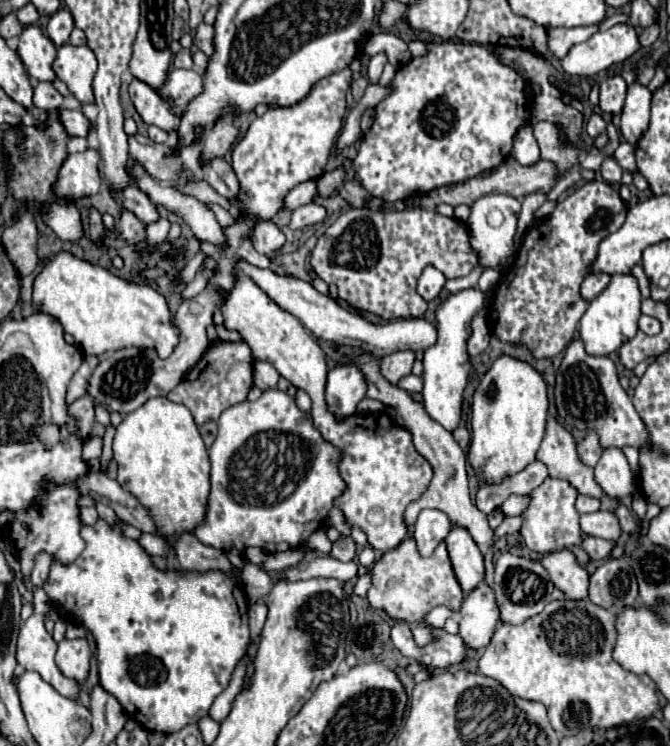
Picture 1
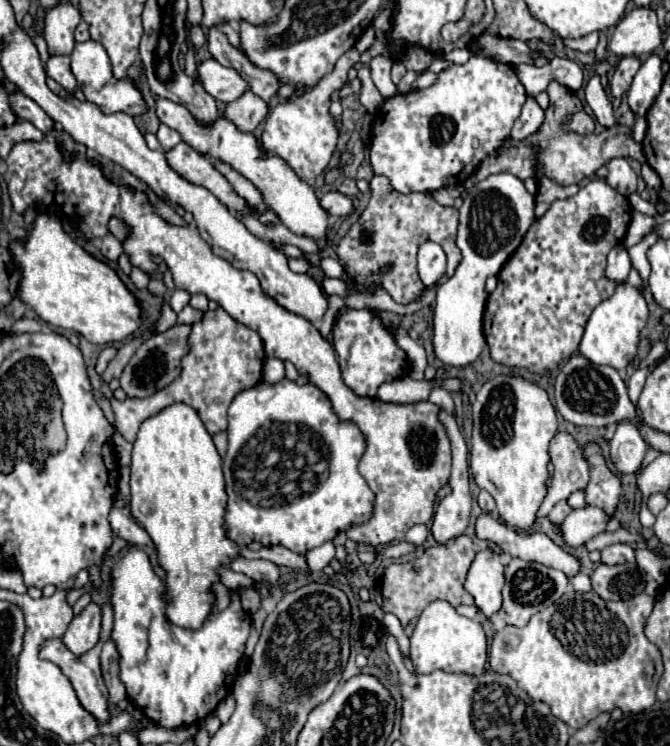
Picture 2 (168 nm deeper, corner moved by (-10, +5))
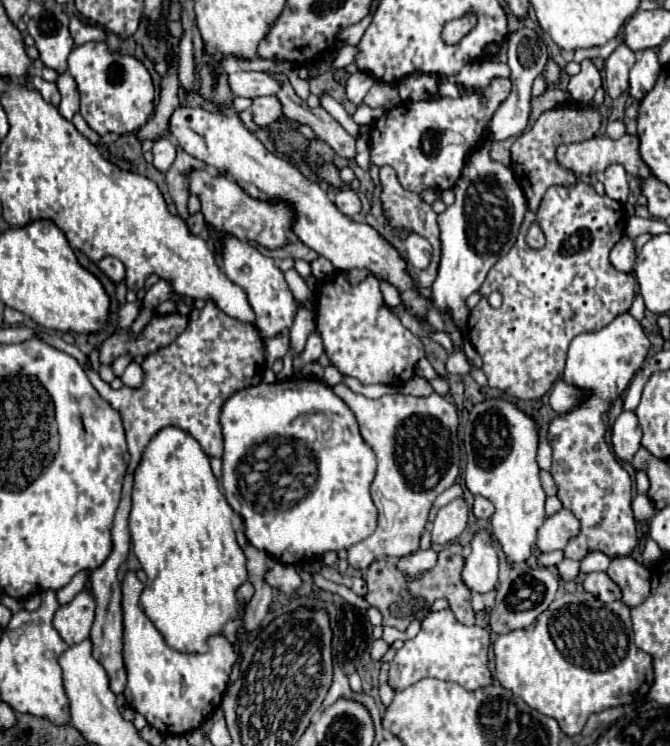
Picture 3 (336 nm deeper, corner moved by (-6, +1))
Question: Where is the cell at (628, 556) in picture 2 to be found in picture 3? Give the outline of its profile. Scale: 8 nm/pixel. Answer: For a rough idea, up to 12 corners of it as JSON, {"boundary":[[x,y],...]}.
{"boundary":[[630,556],[612,558],[608,576],[630,608],[650,594],[650,572]]}

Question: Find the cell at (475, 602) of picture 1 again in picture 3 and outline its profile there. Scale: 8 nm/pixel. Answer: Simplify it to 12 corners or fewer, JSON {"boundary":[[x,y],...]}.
{"boundary":[[478,530],[462,580],[474,592],[498,582],[498,550],[488,530]]}

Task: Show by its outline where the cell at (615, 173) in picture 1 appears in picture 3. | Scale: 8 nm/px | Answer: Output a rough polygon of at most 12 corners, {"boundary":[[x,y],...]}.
{"boundary":[[624,166],[606,168],[606,196],[628,200],[628,174]]}

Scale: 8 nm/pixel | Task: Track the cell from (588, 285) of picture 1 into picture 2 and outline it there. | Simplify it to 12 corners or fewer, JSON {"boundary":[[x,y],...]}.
{"boundary":[[618,244],[608,254],[606,278],[624,282],[632,264]]}

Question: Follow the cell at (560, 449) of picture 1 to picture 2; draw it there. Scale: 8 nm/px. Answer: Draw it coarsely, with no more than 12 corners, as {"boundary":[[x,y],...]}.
{"boundary":[[572,434],[552,438],[554,478],[538,518],[588,486],[588,460]]}

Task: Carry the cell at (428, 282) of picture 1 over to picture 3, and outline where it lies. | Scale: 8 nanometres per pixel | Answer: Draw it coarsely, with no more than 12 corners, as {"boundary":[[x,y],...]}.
{"boundary":[[418,234],[404,240],[408,260],[424,270],[430,264],[432,246]]}

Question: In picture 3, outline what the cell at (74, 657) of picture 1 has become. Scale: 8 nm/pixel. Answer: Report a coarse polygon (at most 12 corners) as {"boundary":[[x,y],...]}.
{"boundary":[[82,590],[52,624],[68,646],[88,638],[96,602]]}

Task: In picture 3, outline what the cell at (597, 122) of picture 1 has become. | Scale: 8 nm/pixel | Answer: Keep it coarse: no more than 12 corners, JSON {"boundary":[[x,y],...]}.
{"boundary":[[592,60],[568,80],[566,90],[580,106],[602,86]]}

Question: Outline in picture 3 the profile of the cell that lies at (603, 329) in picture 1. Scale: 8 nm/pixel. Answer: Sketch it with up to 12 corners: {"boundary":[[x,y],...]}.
{"boundary":[[628,312],[570,342],[584,398],[548,424],[580,522],[564,558],[628,556],[632,478],[604,440],[650,342]]}

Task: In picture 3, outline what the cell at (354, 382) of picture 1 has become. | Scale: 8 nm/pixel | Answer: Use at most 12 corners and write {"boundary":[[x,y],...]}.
{"boundary":[[378,278],[316,286],[326,356],[362,384],[400,388],[424,344]]}

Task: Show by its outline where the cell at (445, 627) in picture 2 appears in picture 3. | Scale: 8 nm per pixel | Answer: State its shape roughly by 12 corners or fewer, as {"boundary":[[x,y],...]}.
{"boundary":[[432,612],[392,658],[388,684],[492,684],[490,634]]}

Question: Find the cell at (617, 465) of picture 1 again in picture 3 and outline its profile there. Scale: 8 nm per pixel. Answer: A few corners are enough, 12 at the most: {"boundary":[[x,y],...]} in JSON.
{"boundary":[[624,410],[612,426],[618,460],[630,462],[640,448],[636,414]]}

